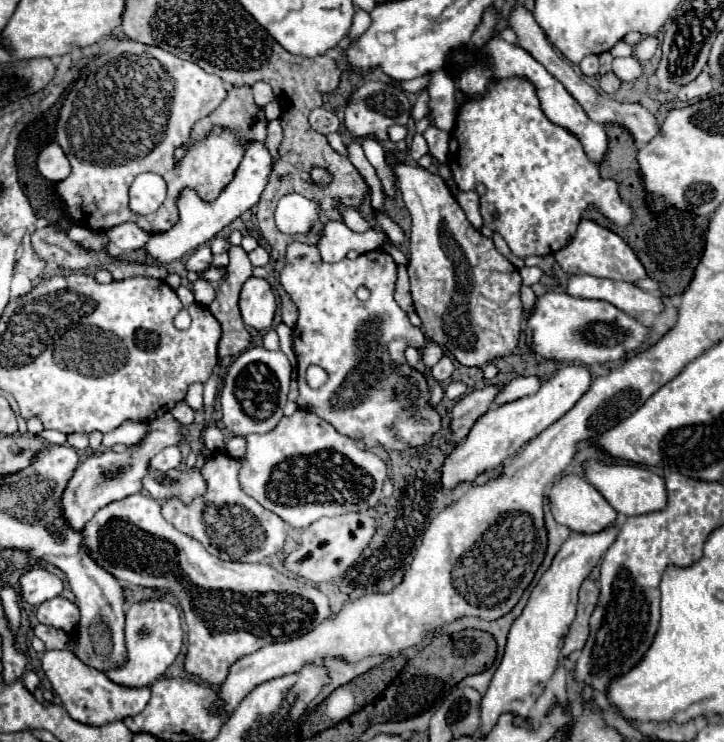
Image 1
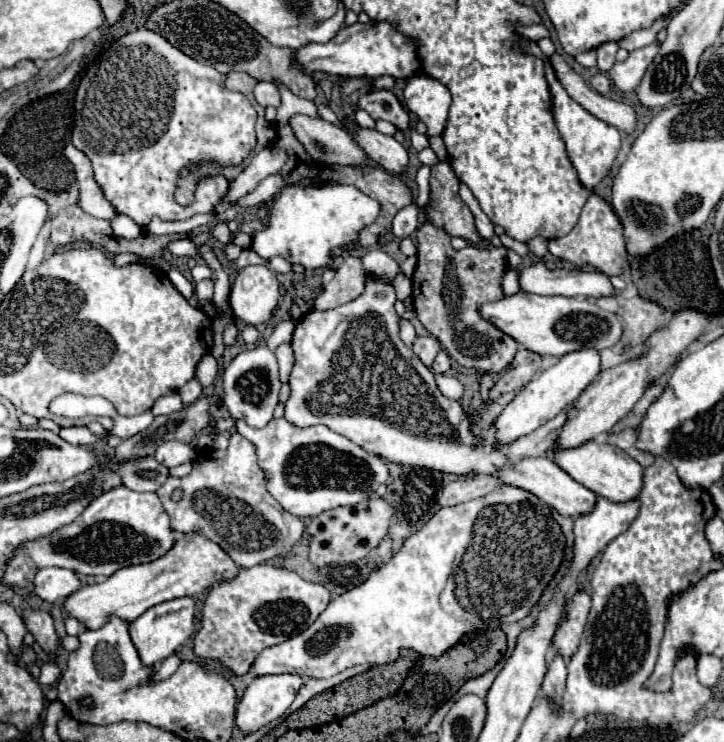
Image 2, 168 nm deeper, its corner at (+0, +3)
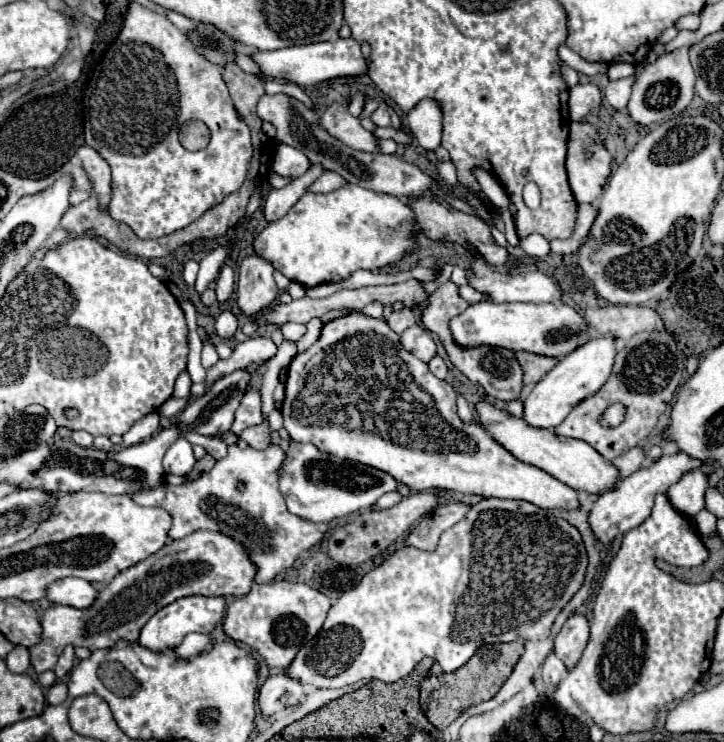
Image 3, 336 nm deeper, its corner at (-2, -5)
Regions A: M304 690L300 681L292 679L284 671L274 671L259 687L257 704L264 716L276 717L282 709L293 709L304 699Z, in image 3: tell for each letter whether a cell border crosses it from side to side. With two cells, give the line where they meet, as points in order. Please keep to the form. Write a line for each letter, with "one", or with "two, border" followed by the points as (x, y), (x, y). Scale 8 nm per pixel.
A: one

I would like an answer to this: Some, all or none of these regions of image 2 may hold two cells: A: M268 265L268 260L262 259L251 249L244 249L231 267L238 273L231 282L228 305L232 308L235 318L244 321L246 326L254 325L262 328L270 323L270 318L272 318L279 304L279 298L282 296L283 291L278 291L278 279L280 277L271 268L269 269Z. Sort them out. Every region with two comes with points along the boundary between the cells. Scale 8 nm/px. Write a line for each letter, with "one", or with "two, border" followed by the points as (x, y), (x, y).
A: two, border (267, 266), (262, 263), (248, 264), (238, 272)

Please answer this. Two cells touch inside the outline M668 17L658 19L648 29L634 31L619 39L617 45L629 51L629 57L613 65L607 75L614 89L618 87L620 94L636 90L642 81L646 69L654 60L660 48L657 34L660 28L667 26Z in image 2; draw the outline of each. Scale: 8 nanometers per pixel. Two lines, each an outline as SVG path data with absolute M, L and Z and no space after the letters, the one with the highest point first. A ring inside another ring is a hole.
M662 17L658 19L652 27L648 29L634 31L629 35L625 35L622 39L619 39L617 45L619 48L627 49L629 52L641 47L646 47L651 43L657 42L657 34L660 28L665 28L667 26L668 17Z
M659 42L651 43L646 47L629 52L627 59L615 63L607 71L612 87L614 89L618 87L620 94L636 90L659 48Z

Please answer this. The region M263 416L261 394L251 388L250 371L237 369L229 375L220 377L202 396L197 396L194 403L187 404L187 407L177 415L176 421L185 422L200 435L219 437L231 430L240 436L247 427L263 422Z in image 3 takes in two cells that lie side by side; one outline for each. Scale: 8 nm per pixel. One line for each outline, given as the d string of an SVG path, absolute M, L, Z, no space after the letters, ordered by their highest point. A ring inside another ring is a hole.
M237 369L229 375L220 377L216 382L207 388L202 396L197 396L194 403L187 404L176 418L177 422L185 422L193 431L197 431L200 435L209 437L222 436L231 430L237 407L244 397L245 392L251 388L250 371L246 369Z
M249 388L249 391L245 392L240 406L237 407L231 427L232 433L240 436L247 427L253 427L263 422L263 416L261 394L258 390Z

